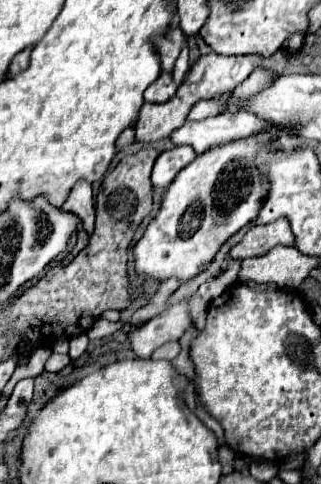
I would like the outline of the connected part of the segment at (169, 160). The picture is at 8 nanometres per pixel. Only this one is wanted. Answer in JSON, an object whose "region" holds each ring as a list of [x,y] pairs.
{"region":[[[174,146],[158,156],[154,170],[152,170],[152,184],[154,188],[168,188],[168,184],[176,178],[176,174],[186,168],[192,160],[196,160],[196,150],[190,146]]]}

